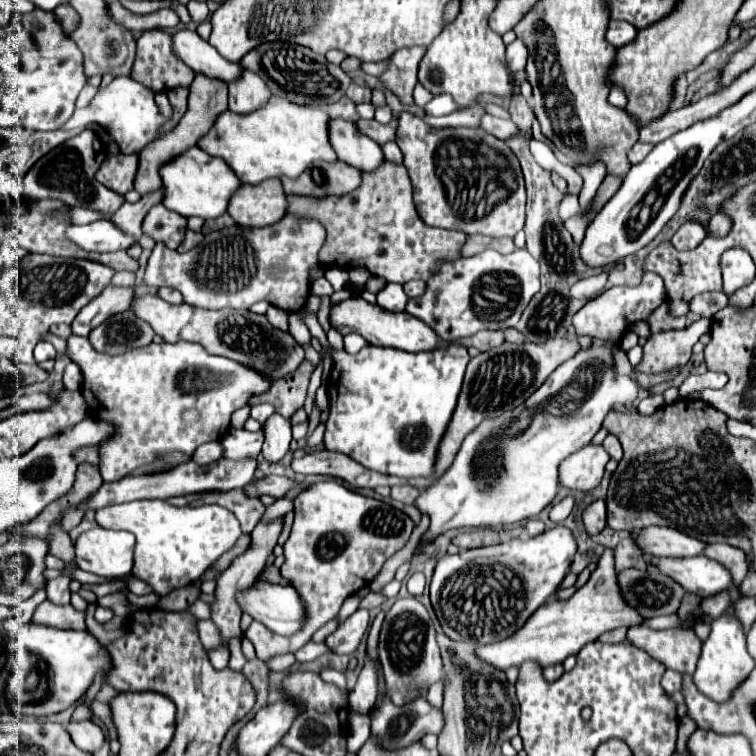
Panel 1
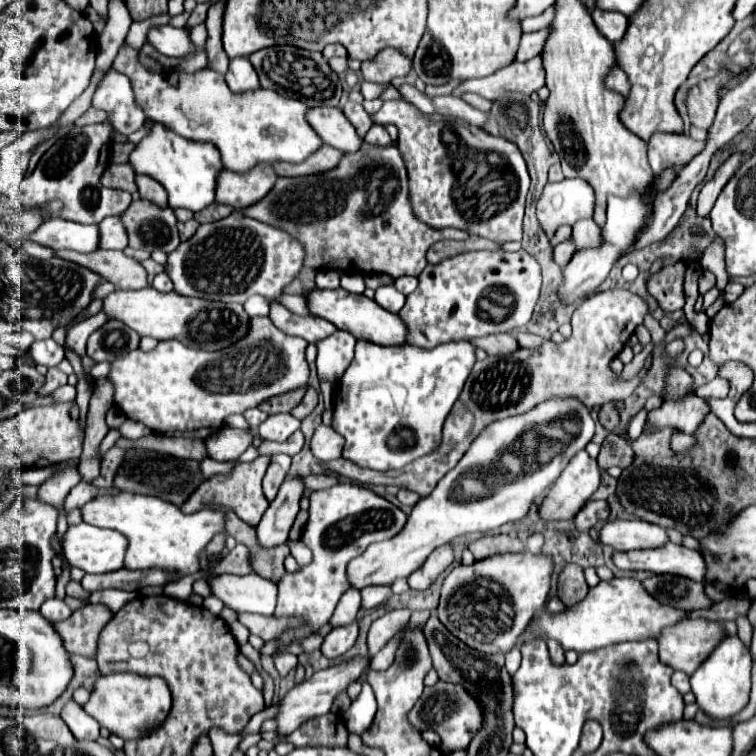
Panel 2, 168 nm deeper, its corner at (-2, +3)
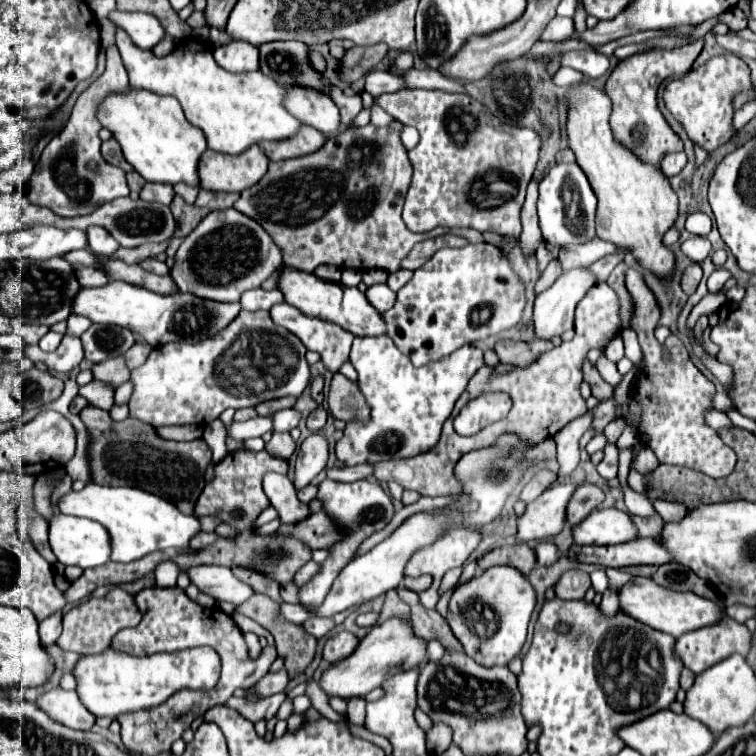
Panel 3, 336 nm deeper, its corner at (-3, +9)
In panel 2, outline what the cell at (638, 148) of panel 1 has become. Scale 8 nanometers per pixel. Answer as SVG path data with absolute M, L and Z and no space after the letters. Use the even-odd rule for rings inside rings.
M657 133L649 139L647 159L651 169L659 173L669 165L687 165L699 149L703 149L703 143L685 133Z

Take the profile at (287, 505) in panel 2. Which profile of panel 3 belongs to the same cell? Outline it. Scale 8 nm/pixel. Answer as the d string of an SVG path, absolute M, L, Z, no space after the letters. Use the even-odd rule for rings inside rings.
M310 435L298 451L296 459L296 481L294 487L306 487L324 467L328 461L328 441L324 435Z

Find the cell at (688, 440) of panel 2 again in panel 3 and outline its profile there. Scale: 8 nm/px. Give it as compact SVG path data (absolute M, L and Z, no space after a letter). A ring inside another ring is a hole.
M638 269L626 271L624 285L634 305L630 329L636 331L640 347L642 347L642 355L644 355L644 367L638 373L630 393L630 397L642 407L640 417L634 421L640 441L654 451L660 463L690 467L714 479L730 475L732 469L736 467L736 453L722 443L722 439L718 437L718 431L710 429L704 423L704 413L712 409L712 397L716 393L714 383L706 379L700 373L700 369L690 361L690 355L678 337L668 337L664 343L672 359L668 363L660 359L662 345L654 337L654 329L660 319L658 303L652 291L646 287Z

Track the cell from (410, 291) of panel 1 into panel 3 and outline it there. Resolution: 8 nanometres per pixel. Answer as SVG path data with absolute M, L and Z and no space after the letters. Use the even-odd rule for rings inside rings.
M398 269L396 273L390 273L390 277L388 277L388 287L390 287L392 291L398 291L398 289L402 289L410 279L412 279L412 271Z

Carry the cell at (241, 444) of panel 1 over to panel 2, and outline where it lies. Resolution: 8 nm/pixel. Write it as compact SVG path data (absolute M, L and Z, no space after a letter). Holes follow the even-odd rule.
M277 413L269 415L261 425L259 425L259 437L283 443L291 433L295 433L301 427L301 421L295 419L291 413Z

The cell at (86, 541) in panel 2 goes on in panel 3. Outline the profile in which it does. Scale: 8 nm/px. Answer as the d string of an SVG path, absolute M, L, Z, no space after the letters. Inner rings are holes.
M56 513L52 515L48 525L50 525L48 529L50 549L54 551L54 555L58 557L62 565L78 565L82 569L88 569L88 567L98 567L110 561L110 537L100 523Z

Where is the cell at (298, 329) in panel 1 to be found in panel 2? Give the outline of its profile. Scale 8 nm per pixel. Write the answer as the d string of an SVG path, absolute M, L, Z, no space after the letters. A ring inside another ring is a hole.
M335 331L331 337L315 343L317 347L317 373L321 381L337 383L353 359L357 339L347 331Z

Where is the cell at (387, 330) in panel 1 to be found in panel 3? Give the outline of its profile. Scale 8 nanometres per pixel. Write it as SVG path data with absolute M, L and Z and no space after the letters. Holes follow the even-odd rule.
M284 267L278 277L278 289L284 295L284 301L300 309L304 315L320 317L324 321L336 323L342 329L350 331L352 335L366 337L366 335L382 335L386 331L386 325L380 313L372 309L366 295L360 293L356 287L344 287L344 285L340 287L338 283L324 281L316 277L314 273L304 273L304 271L298 271L296 267Z

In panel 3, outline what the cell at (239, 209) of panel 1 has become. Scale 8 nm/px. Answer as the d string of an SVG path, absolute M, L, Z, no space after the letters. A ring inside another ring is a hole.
M258 145L240 153L240 157L224 157L224 153L206 151L200 157L200 185L208 191L244 191L256 185L268 169L268 157Z

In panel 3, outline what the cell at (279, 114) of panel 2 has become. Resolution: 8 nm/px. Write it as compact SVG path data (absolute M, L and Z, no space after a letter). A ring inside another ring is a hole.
M118 29L116 45L120 49L124 67L130 77L130 87L148 89L160 95L174 95L186 119L202 129L208 139L208 149L228 155L238 155L246 151L250 145L260 141L278 141L292 137L300 121L292 117L284 107L284 87L272 81L272 77L264 77L260 71L252 73L228 73L224 71L212 57L210 45L202 39L182 39L176 49L166 57L156 57L152 51L144 51L136 47L130 37Z

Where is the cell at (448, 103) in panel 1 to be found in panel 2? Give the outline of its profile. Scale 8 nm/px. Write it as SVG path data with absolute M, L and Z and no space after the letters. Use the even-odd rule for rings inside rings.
M541 55L519 63L513 61L509 67L499 69L497 73L483 77L483 79L469 79L463 81L453 89L453 97L461 97L465 93L477 93L485 99L499 99L505 93L521 93L521 95L533 95L537 89L543 87L545 73L541 65Z

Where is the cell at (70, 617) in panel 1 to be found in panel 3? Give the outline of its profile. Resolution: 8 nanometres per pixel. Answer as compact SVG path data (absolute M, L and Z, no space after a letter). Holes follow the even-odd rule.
M120 587L112 589L112 593L114 593L114 599L110 599L110 597L100 597L100 599L92 597L92 599L82 601L80 605L72 607L68 613L64 613L64 617L62 617L64 631L56 641L58 647L62 647L64 651L74 651L78 655L102 653L120 629L136 627L140 623L142 615L140 615L140 611L134 603L134 597Z

